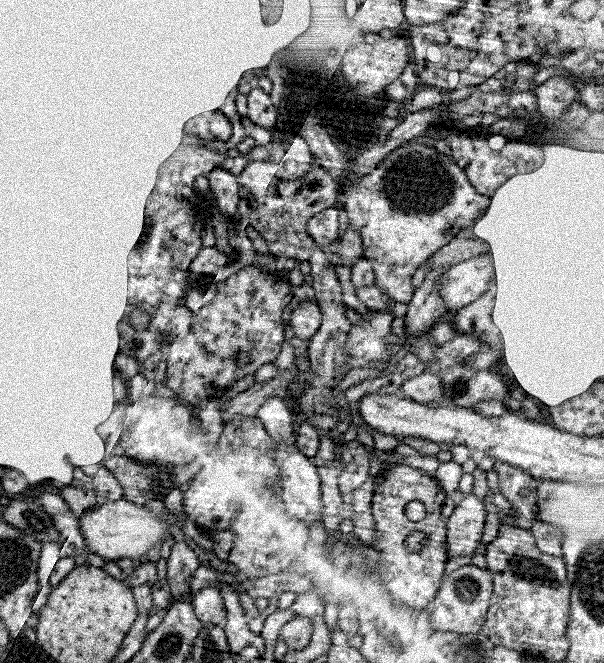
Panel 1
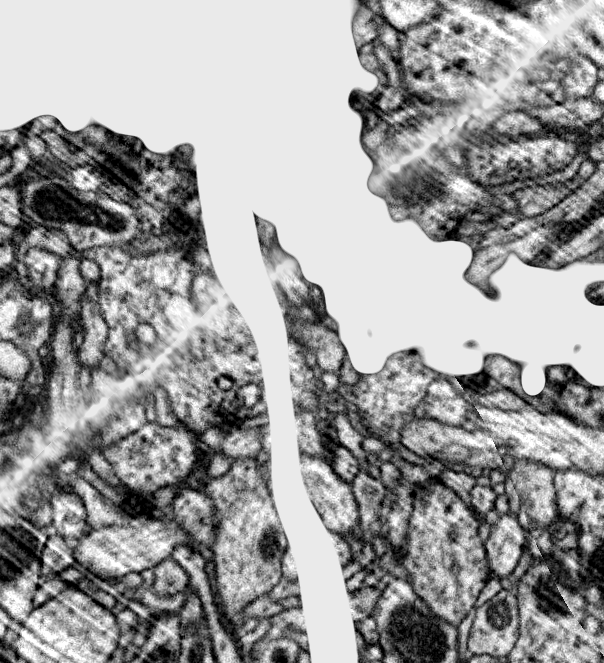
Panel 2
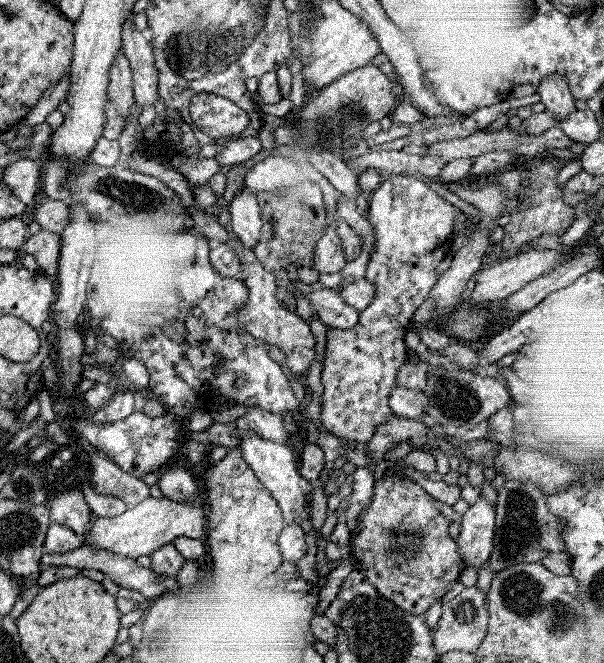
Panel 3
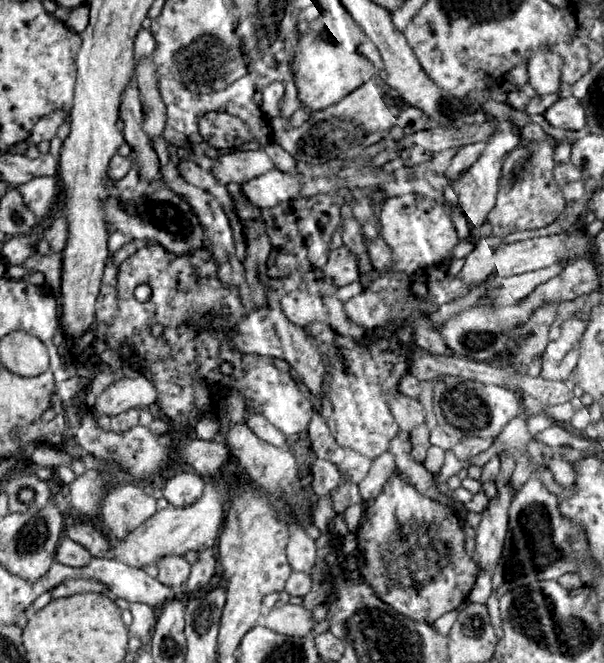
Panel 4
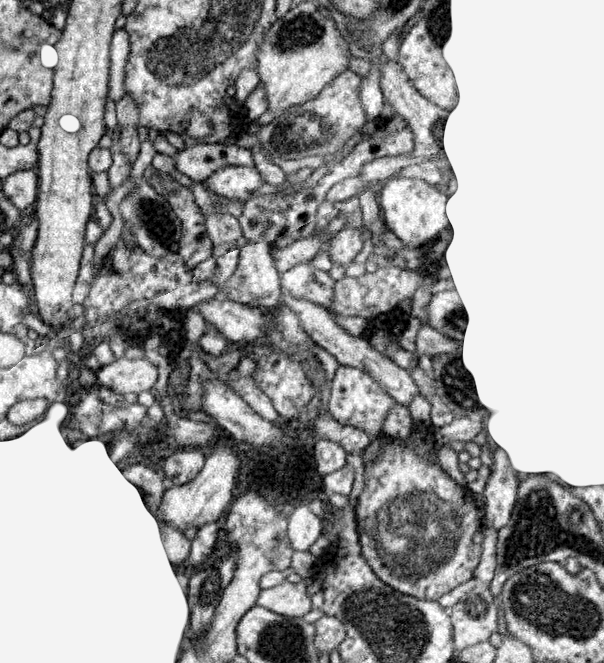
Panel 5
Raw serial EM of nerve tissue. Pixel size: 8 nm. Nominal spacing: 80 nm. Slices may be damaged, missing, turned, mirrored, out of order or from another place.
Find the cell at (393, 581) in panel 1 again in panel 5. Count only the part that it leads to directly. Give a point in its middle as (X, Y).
(417, 527)

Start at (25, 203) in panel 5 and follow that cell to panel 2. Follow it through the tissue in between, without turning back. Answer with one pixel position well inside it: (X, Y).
(4, 203)

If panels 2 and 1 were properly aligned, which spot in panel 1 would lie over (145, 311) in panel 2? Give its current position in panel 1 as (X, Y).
(142, 291)

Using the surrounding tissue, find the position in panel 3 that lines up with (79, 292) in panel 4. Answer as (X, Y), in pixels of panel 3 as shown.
(70, 279)

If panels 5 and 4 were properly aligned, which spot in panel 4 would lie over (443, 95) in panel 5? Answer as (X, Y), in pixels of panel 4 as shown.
(446, 76)

